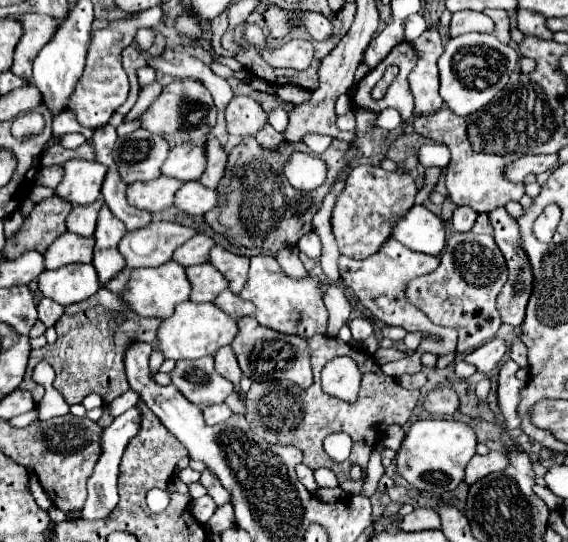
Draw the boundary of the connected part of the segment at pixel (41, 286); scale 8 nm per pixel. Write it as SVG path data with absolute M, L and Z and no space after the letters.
M68 264L58 270L44 270L38 276L38 290L62 306L86 300L98 288L100 280L92 264Z

